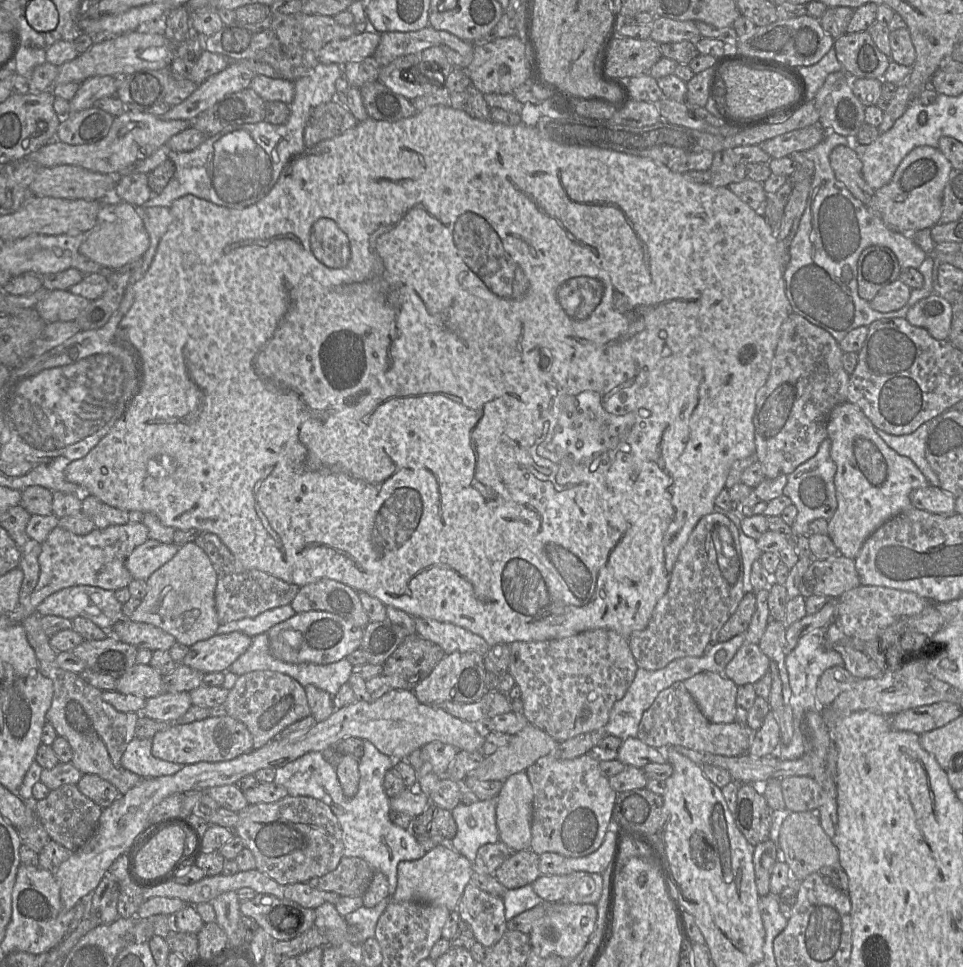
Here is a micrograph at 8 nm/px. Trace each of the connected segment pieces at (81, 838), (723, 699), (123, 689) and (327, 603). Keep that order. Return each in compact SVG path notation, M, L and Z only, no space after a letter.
M72 784L50 790L46 798L35 802L33 809L51 839L71 852L81 848L94 835L103 810Z
M703 671L683 683L709 722L726 724L735 721L738 686L731 679Z
M135 664L117 679L116 691L145 700L163 693L163 676L150 664Z
M323 578L300 587L290 604L296 613L327 611L360 627L370 622L358 592L336 580Z

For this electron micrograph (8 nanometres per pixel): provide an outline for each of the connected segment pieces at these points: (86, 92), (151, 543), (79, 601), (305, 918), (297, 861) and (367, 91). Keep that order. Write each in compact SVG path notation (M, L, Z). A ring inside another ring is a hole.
M113 76L90 77L79 84L75 96L69 101L70 112L78 112L94 106L95 102L104 97L115 96L118 79Z
M149 538L132 551L126 559L126 568L133 579L146 581L154 571L175 556L179 547L173 542L163 543Z
M77 585L63 588L37 607L41 616L56 615L72 620L84 617L104 630L109 630L122 616L122 604L112 590L96 586Z
M258 893L253 899L240 901L242 915L253 918L275 940L291 940L314 926L315 909L305 908L291 900L281 900L274 895Z
M290 796L274 802L249 804L238 812L234 834L243 840L256 860L257 869L281 885L308 882L335 870L344 857L343 832L337 817L324 802L307 796Z
M379 80L359 88L368 118L379 121L399 121L416 114L411 101L394 93Z

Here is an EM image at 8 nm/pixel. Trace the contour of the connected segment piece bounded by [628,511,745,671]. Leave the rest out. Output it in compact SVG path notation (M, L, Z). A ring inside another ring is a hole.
M714 511L698 521L681 549L667 592L657 602L646 628L628 638L638 668L655 671L675 659L703 656L719 642L719 631L744 594L738 529L727 516Z

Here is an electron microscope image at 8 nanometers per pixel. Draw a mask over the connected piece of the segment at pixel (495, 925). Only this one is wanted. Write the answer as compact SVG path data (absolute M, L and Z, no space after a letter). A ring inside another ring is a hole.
M471 882L466 885L457 910L471 926L476 941L485 948L496 944L507 930L502 898L480 890Z

